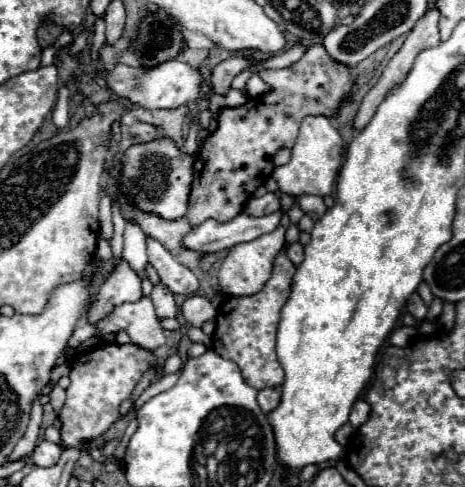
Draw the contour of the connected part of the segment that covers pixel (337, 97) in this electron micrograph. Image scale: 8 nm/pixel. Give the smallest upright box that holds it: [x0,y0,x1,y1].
[187,44,353,226]

